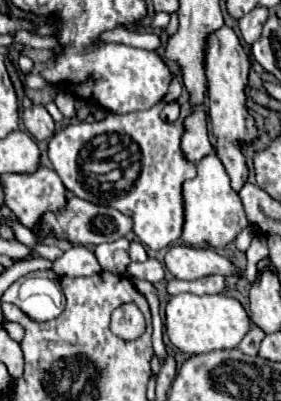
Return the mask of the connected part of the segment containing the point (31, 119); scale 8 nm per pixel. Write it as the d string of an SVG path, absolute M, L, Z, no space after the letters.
M32 106L24 110L22 114L26 130L36 138L36 140L48 140L54 134L54 120L48 114L44 106Z

